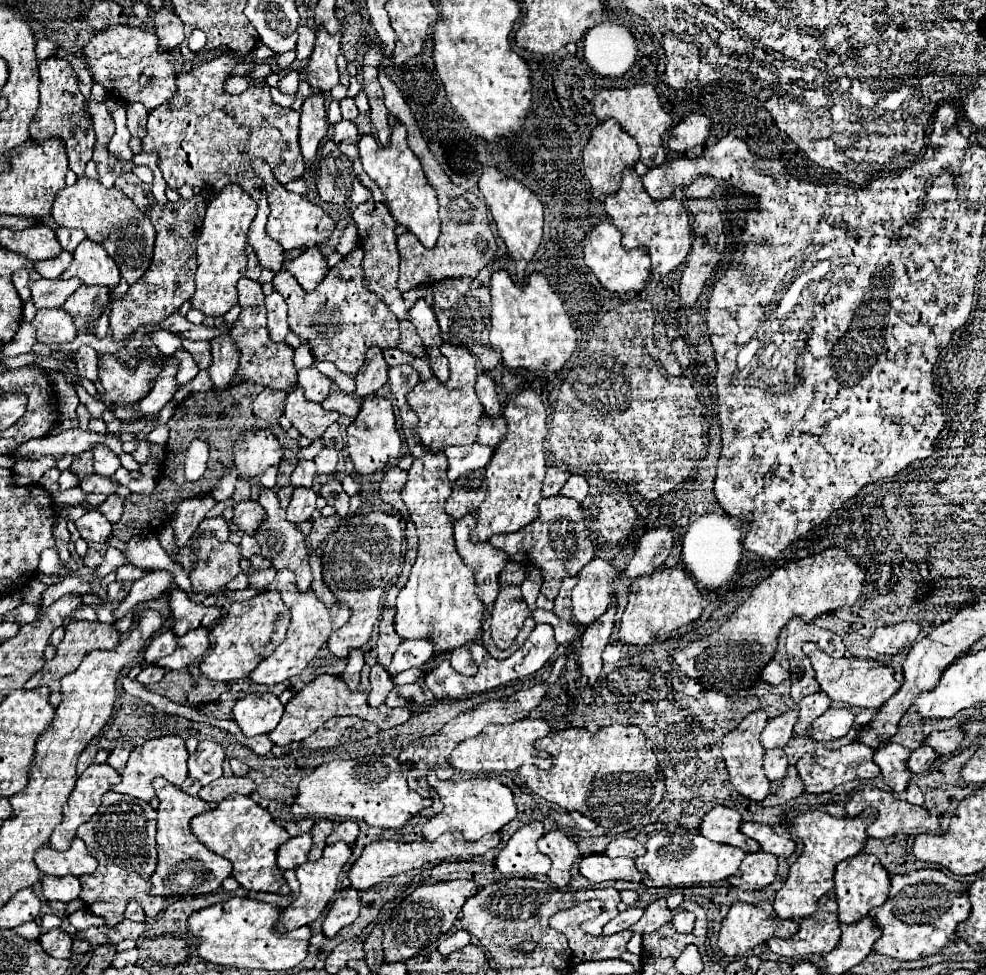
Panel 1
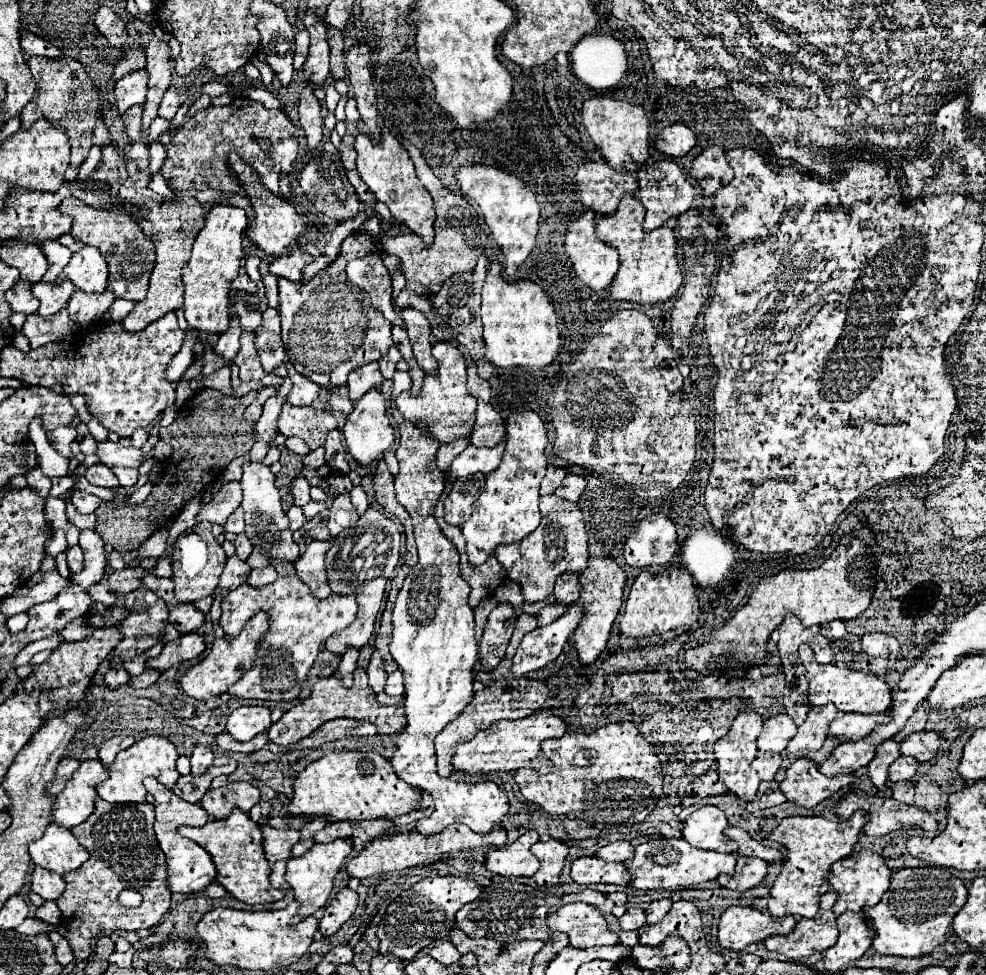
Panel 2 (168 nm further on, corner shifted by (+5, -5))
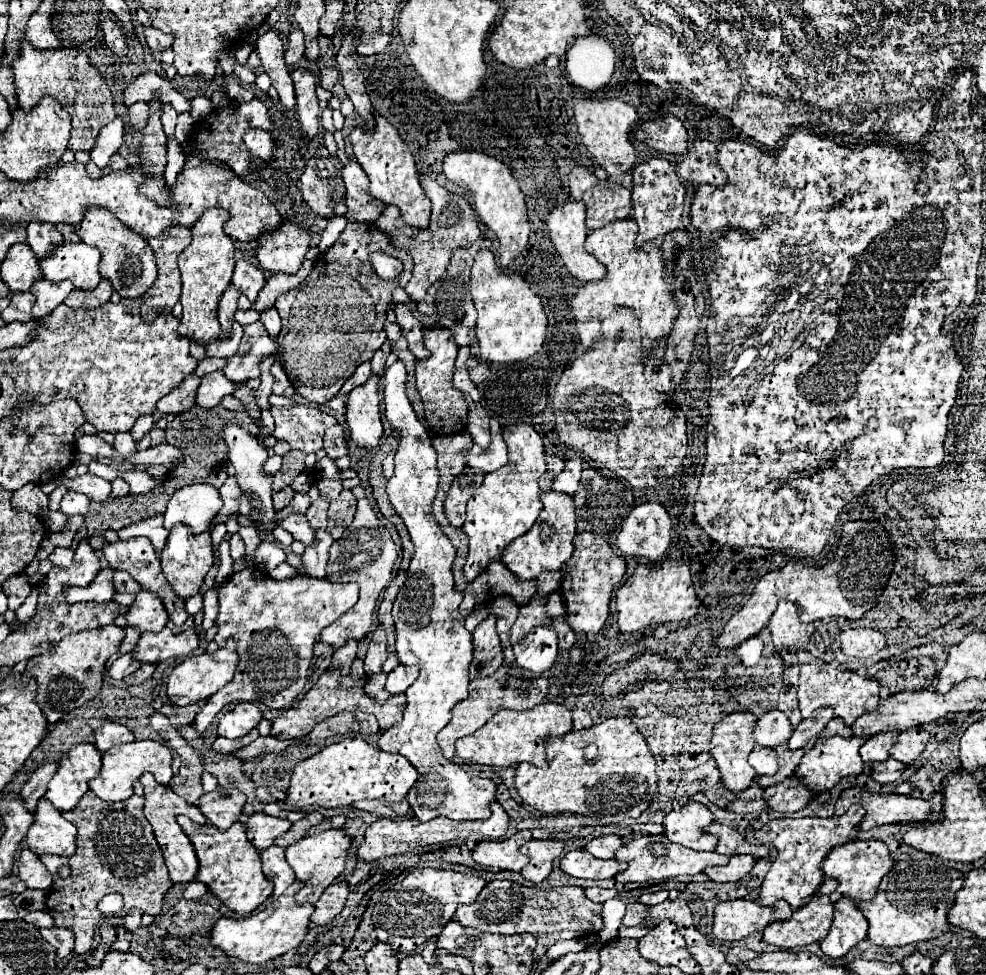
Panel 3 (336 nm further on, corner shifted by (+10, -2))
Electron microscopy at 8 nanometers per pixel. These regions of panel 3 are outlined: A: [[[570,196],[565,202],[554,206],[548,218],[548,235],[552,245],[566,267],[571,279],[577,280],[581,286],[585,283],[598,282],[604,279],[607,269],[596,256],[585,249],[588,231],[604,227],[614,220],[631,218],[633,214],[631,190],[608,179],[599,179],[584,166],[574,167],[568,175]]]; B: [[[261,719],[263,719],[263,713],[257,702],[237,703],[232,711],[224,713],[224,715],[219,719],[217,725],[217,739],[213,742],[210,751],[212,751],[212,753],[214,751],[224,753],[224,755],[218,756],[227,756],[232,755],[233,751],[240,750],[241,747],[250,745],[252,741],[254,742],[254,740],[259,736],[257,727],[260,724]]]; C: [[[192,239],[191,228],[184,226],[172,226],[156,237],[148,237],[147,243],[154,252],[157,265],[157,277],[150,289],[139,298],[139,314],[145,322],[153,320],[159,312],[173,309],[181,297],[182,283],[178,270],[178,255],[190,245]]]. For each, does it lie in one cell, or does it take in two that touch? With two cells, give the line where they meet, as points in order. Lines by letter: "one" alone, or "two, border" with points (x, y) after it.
A: two, border (571, 198), (584, 203), (585, 225), (588, 230)
B: two, border (256, 728), (252, 728), (237, 738), (217, 736)
C: one

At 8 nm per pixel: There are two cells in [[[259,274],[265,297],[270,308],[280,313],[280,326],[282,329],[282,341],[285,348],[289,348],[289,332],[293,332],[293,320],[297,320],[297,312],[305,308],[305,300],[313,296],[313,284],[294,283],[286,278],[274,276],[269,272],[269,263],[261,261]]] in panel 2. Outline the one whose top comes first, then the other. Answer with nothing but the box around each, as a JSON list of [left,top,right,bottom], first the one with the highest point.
[[259,261,280,311],[278,277,313,348]]

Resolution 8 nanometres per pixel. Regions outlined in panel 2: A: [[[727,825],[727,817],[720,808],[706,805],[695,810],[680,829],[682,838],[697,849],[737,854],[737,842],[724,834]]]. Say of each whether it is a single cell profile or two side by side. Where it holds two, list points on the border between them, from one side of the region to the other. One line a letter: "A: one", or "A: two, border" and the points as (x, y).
A: one

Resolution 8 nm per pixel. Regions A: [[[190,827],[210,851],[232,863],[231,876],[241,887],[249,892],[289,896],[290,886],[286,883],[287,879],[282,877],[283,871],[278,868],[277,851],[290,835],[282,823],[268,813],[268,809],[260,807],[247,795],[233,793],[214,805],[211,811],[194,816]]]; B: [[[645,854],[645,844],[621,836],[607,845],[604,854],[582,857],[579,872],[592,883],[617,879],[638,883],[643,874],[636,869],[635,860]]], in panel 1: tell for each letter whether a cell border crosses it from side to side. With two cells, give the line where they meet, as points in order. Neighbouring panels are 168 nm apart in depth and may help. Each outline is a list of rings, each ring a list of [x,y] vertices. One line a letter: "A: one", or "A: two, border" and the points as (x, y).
A: one
B: two, border (604, 854), (611, 857), (627, 856), (634, 860)

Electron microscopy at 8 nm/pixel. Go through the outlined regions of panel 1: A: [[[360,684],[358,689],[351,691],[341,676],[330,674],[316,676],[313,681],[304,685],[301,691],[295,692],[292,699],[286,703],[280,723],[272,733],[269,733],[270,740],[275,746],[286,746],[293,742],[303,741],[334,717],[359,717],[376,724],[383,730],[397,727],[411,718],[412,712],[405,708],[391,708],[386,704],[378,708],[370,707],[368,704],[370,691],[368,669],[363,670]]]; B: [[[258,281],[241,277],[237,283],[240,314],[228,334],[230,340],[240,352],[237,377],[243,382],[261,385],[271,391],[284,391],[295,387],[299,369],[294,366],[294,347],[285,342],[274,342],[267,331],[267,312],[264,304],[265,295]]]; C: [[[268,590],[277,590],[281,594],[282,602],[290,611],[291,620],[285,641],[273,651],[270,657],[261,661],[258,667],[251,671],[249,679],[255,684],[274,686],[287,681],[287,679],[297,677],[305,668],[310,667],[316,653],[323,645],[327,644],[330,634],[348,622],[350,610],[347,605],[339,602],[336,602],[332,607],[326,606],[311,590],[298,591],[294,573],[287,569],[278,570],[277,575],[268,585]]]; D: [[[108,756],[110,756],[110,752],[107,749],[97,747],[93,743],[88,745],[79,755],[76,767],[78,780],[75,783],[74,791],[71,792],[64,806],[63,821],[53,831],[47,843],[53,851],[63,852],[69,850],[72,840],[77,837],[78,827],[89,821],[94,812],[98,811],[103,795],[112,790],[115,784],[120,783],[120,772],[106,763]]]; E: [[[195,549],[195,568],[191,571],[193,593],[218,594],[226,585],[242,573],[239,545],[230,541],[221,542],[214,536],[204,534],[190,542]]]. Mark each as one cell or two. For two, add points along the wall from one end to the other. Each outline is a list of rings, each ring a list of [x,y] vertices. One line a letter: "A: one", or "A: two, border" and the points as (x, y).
A: one
B: one
C: one
D: two, border (105, 763), (90, 764), (79, 776)
E: one

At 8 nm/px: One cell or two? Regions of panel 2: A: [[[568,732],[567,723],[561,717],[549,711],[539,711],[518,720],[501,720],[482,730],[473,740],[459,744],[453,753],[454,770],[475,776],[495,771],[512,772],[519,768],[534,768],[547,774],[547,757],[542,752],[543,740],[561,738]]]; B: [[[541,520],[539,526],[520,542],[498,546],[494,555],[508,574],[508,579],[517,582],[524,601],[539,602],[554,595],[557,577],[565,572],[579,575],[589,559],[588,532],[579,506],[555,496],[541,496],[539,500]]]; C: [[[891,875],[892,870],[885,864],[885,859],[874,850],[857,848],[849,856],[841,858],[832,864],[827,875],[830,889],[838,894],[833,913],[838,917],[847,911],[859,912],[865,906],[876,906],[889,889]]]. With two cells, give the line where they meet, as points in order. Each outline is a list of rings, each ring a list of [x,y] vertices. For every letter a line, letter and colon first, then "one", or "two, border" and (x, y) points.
A: one
B: one
C: one

